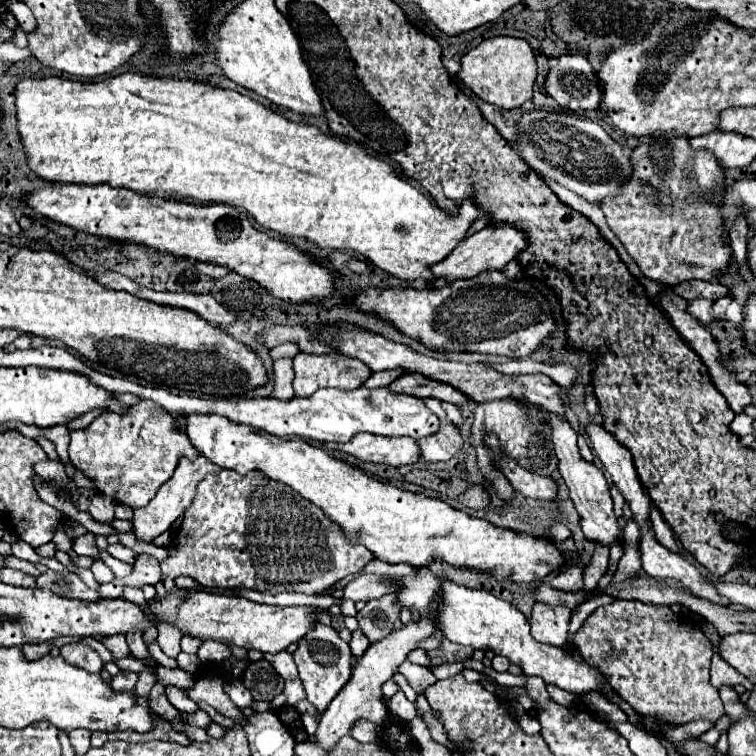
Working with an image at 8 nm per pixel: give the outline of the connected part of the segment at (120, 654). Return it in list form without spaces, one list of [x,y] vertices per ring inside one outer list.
[[[110,636],[110,638],[102,638],[100,642],[102,642],[110,652],[112,652],[114,660],[118,660],[118,658],[126,658],[126,656],[130,654],[124,636]]]

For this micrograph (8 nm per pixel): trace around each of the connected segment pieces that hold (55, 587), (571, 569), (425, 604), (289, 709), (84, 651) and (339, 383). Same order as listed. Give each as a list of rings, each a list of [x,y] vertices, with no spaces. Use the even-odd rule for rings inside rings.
[[[46,570],[44,574],[40,574],[36,578],[36,586],[38,588],[46,588],[52,590],[58,596],[66,596],[66,598],[82,598],[82,600],[98,600],[98,592],[88,588],[76,574],[72,572],[54,572],[54,570]]]
[[[574,562],[562,572],[562,576],[554,576],[548,582],[552,588],[558,588],[562,592],[580,592],[582,590],[582,566]]]
[[[430,568],[416,570],[414,576],[404,576],[396,592],[400,604],[408,610],[418,610],[420,616],[430,616],[438,624],[438,632],[450,642],[472,646],[474,650],[492,650],[494,654],[506,656],[512,664],[518,664],[524,674],[540,676],[546,684],[556,684],[568,692],[584,694],[590,690],[600,690],[604,676],[588,666],[586,662],[576,662],[562,648],[550,648],[548,644],[536,642],[530,634],[528,620],[510,602],[492,596],[486,590],[470,590],[458,586],[452,580],[442,580]],[[436,604],[436,608],[432,608]]]
[[[284,706],[278,712],[278,718],[282,720],[282,724],[288,728],[288,732],[294,736],[296,742],[308,742],[308,734],[304,730],[304,724],[300,720],[300,712],[294,706]]]
[[[74,642],[74,644],[62,646],[60,650],[62,650],[62,658],[64,658],[66,662],[70,662],[70,664],[74,664],[74,666],[86,670],[86,672],[98,674],[98,672],[102,670],[102,660],[100,660],[100,656],[98,656],[92,648],[84,646],[84,644]]]
[[[296,354],[294,356],[294,394],[300,398],[312,396],[318,388],[340,388],[340,390],[354,390],[364,384],[364,380],[372,374],[366,364],[350,356],[332,356],[332,354]]]

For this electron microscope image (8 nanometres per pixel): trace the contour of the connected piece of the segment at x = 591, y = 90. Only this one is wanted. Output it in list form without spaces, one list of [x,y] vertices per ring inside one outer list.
[[[560,56],[550,68],[544,88],[568,110],[592,110],[602,100],[596,72],[584,56]]]

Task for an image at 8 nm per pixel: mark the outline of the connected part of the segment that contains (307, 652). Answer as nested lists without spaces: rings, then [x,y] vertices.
[[[314,624],[314,628],[304,636],[304,640],[298,642],[298,648],[294,652],[294,660],[300,672],[300,678],[304,682],[306,698],[318,708],[322,714],[330,700],[342,690],[342,686],[350,680],[352,668],[350,668],[350,646],[338,638],[338,632],[324,624]]]

